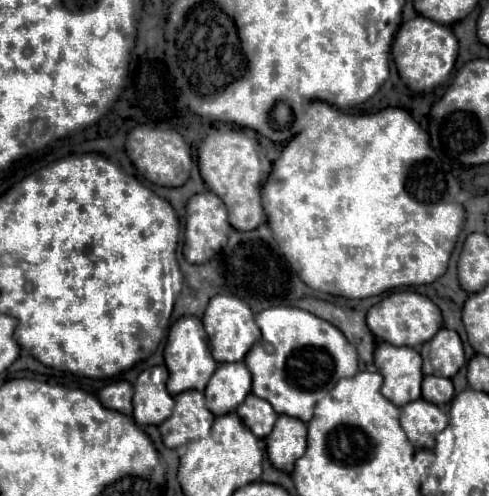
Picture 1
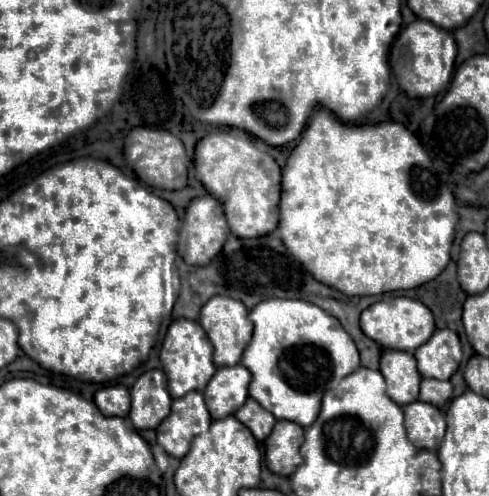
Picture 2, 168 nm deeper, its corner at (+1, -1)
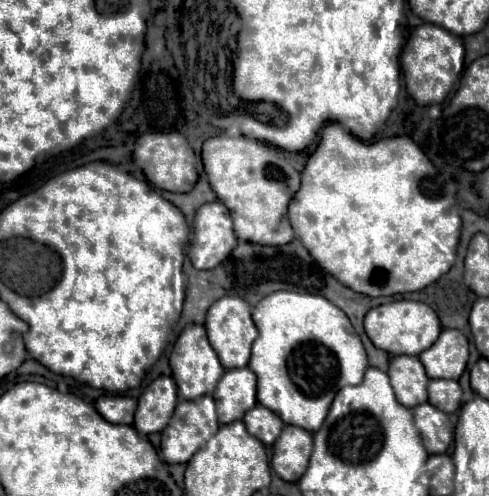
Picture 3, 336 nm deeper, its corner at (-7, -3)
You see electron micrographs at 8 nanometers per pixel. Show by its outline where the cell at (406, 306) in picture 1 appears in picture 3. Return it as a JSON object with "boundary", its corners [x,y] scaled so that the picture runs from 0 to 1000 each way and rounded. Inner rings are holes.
{"boundary":[[[810,605],[810,609],[781,613],[773,621],[761,621],[744,641],[744,661],[753,681],[765,690],[765,698],[777,706],[789,706],[802,718],[818,718],[818,714],[851,718],[871,702],[879,702],[904,669],[892,629],[883,629],[875,613],[847,609],[847,605]]]}

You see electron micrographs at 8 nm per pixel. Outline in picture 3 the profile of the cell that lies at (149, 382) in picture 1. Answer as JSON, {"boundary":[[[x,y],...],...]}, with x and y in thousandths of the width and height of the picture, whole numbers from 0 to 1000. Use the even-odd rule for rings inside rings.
{"boundary":[[[323,758],[282,806],[274,863],[290,875],[331,871],[364,815],[364,790],[352,758]]]}

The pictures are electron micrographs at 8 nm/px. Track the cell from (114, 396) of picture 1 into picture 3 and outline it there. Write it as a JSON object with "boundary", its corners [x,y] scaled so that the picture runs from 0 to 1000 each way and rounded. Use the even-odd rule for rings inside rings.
{"boundary":[[[213,794],[196,810],[196,827],[233,855],[270,855],[278,831],[278,806],[249,794]]]}

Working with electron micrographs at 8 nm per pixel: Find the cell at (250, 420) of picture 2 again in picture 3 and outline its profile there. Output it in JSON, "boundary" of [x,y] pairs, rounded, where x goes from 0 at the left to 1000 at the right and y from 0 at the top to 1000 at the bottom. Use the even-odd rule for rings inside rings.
{"boundary":[[[524,815],[515,827],[503,831],[499,855],[503,855],[507,871],[515,871],[515,879],[524,879],[532,891],[540,891],[548,899],[569,883],[573,867],[581,859],[581,851],[536,815]]]}

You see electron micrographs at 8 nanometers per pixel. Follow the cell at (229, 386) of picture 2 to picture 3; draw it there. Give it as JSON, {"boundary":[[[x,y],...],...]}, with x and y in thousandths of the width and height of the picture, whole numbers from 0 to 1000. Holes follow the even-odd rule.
{"boundary":[[[511,742],[462,746],[438,786],[438,806],[454,855],[495,847],[499,831],[524,819],[524,754]]]}

